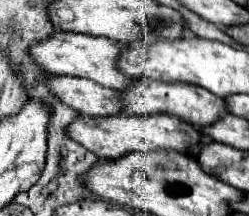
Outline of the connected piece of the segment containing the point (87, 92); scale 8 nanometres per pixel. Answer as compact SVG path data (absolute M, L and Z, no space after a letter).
M49 75L47 87L51 93L55 93L57 99L77 109L77 113L81 115L103 117L103 115L115 115L121 111L119 93L115 89L101 87L89 79Z

